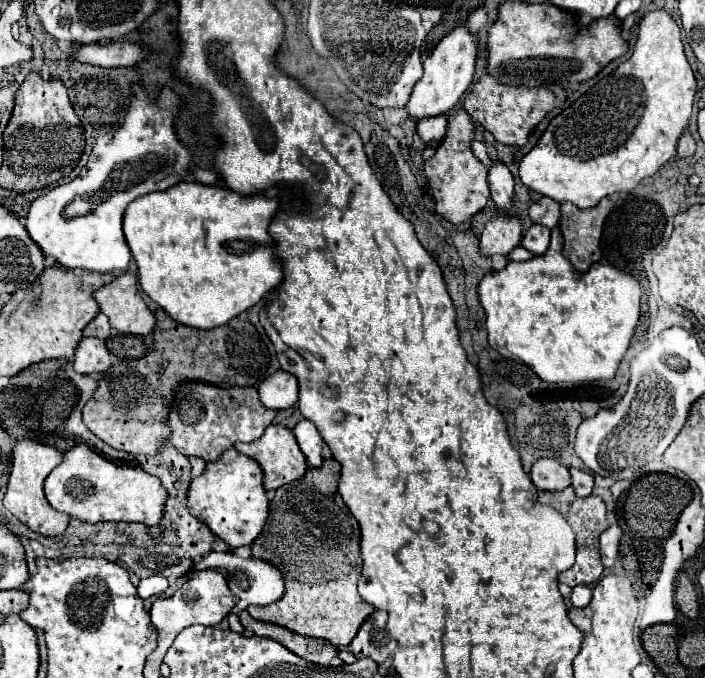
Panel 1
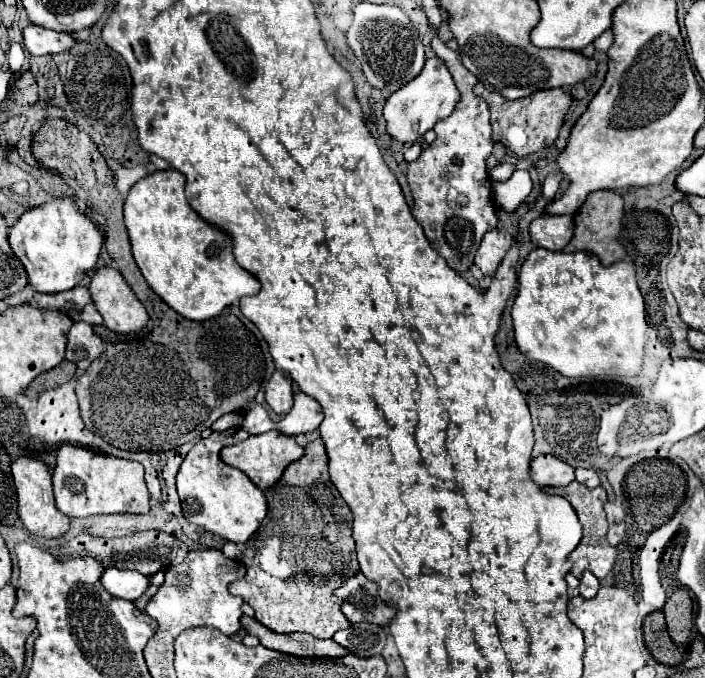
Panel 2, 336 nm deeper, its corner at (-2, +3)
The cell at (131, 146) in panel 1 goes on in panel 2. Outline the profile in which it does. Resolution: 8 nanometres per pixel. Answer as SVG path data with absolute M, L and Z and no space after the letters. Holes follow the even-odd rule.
M58 196L42 206L26 210L10 228L8 242L12 252L24 264L28 282L38 292L52 294L72 290L86 276L86 272L96 266L104 246L104 234L72 196Z

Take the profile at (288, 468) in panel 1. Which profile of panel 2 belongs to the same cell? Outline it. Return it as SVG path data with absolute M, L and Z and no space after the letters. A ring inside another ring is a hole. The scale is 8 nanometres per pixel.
M270 430L270 432L258 434L258 436L250 436L244 442L238 442L234 446L222 448L222 462L242 470L260 490L266 490L272 484L276 484L280 480L282 472L286 470L286 466L300 460L302 454L304 454L304 448L298 446L292 436L286 436L278 430Z

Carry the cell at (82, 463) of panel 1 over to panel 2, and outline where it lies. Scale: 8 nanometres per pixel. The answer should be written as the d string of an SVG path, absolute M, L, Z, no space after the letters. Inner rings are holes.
M62 444L52 472L54 498L62 514L86 518L94 514L148 514L150 494L144 484L144 468L138 462L96 454L82 446Z

